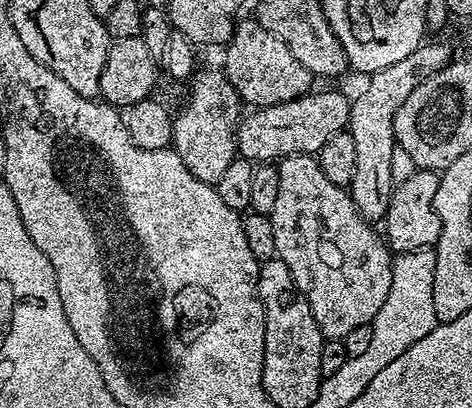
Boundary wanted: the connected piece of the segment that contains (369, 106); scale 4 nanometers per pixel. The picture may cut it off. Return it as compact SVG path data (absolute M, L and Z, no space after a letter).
M422 43L406 59L398 59L398 63L390 63L390 67L382 67L382 71L371 74L367 78L368 86L357 97L351 98L352 110L348 120L347 132L352 134L355 144L355 170L350 186L354 207L367 221L383 222L386 211L390 207L394 174L392 156L397 147L394 135L394 115L402 103L430 75L437 73L448 62L453 60L454 52L448 45L428 45Z

